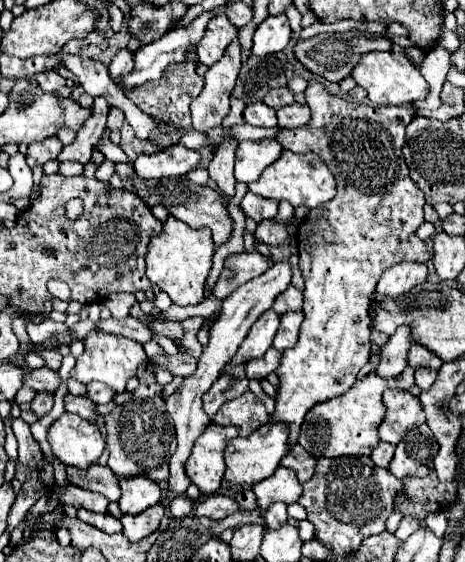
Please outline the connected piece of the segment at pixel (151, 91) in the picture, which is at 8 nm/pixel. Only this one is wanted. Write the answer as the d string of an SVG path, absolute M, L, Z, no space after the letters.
M192 51L192 53L188 55L188 61L186 61L186 63L170 65L170 67L164 71L164 75L162 75L164 79L146 83L146 85L142 85L142 87L138 87L138 89L126 93L128 99L132 99L142 111L150 113L156 121L174 123L174 125L180 127L178 131L172 131L172 133L158 133L158 131L156 131L156 133L150 135L152 141L158 141L158 143L162 143L162 145L168 147L168 145L174 145L174 143L182 137L182 133L186 133L188 129L192 129L190 103L192 103L192 99L196 99L196 97L200 95L200 91L202 91L202 87L204 87L204 81L202 81L202 77L196 75L196 69L194 69L194 67L196 67L196 53Z

